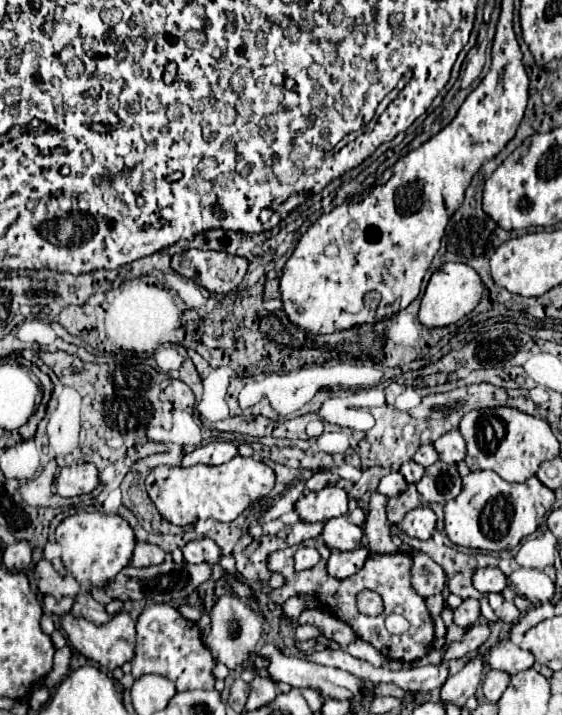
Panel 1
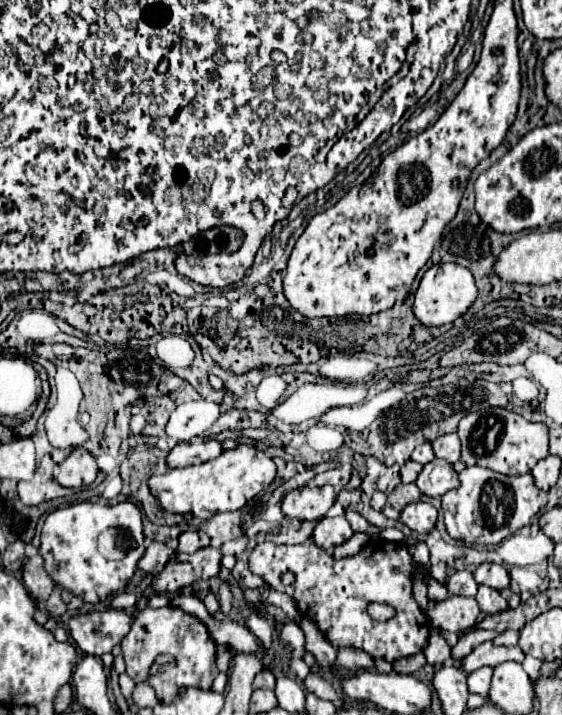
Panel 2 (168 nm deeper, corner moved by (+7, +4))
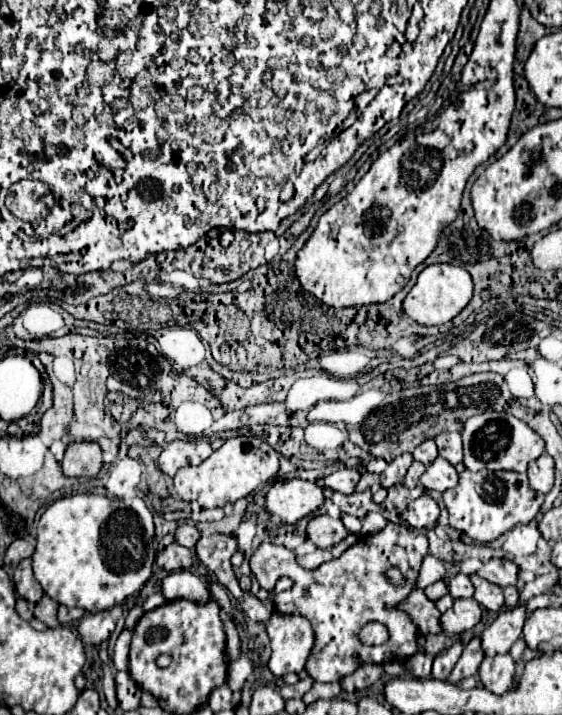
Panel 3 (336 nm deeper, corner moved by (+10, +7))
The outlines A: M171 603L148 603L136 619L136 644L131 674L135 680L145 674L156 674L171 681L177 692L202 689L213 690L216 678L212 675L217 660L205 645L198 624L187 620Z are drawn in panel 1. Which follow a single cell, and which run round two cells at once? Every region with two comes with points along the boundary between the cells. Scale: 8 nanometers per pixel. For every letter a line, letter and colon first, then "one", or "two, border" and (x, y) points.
A: one

